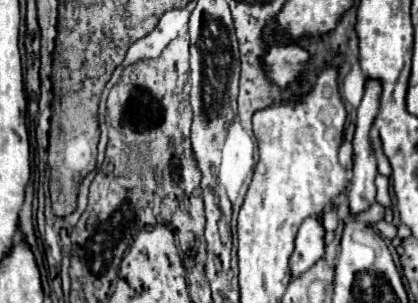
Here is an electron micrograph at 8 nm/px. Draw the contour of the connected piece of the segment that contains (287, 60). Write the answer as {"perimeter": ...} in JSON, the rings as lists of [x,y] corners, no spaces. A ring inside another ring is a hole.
{"perimeter":[[[290,42],[286,46],[272,46],[264,56],[264,66],[272,82],[278,86],[288,86],[288,82],[298,76],[306,60],[308,52],[304,52],[296,42]]]}

